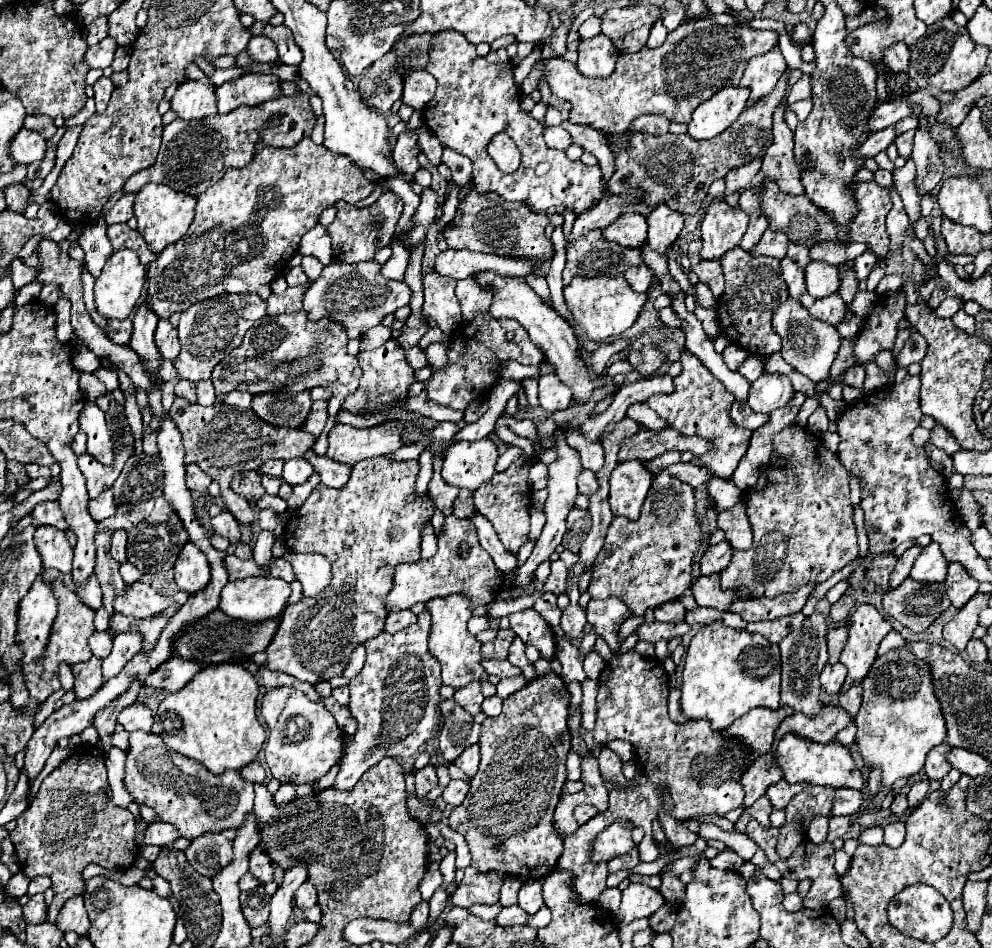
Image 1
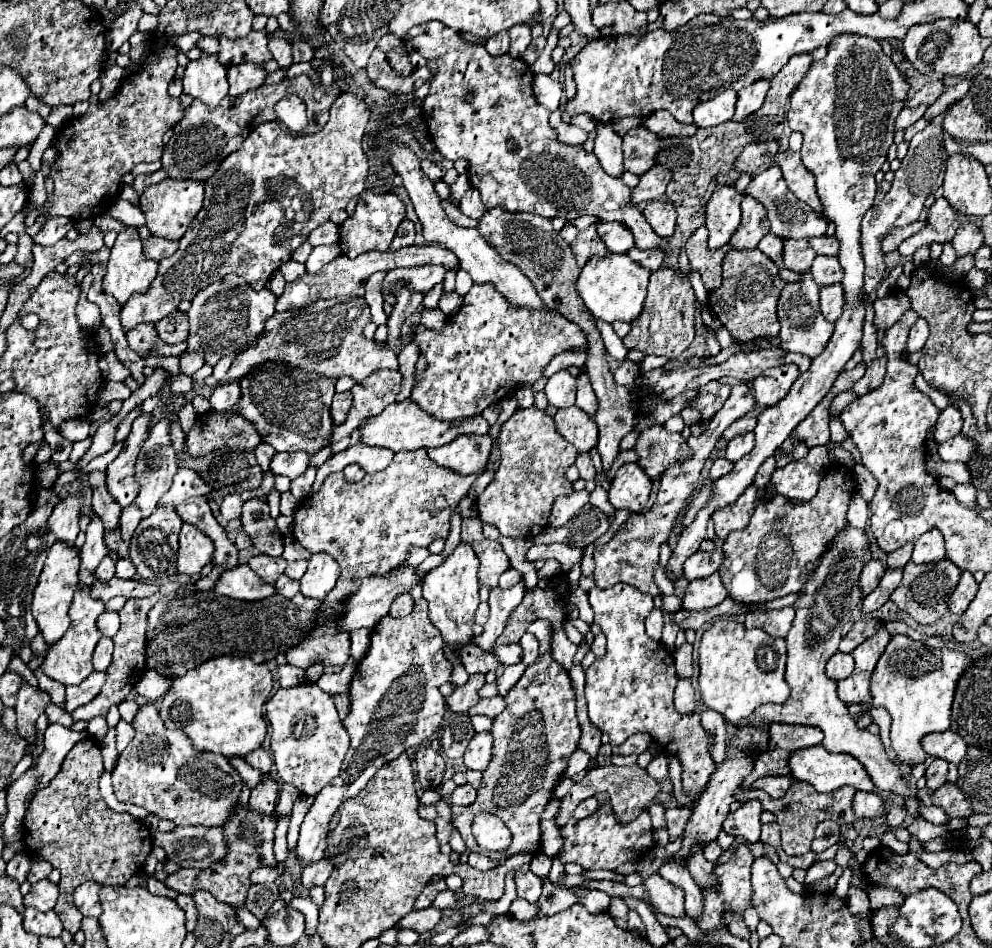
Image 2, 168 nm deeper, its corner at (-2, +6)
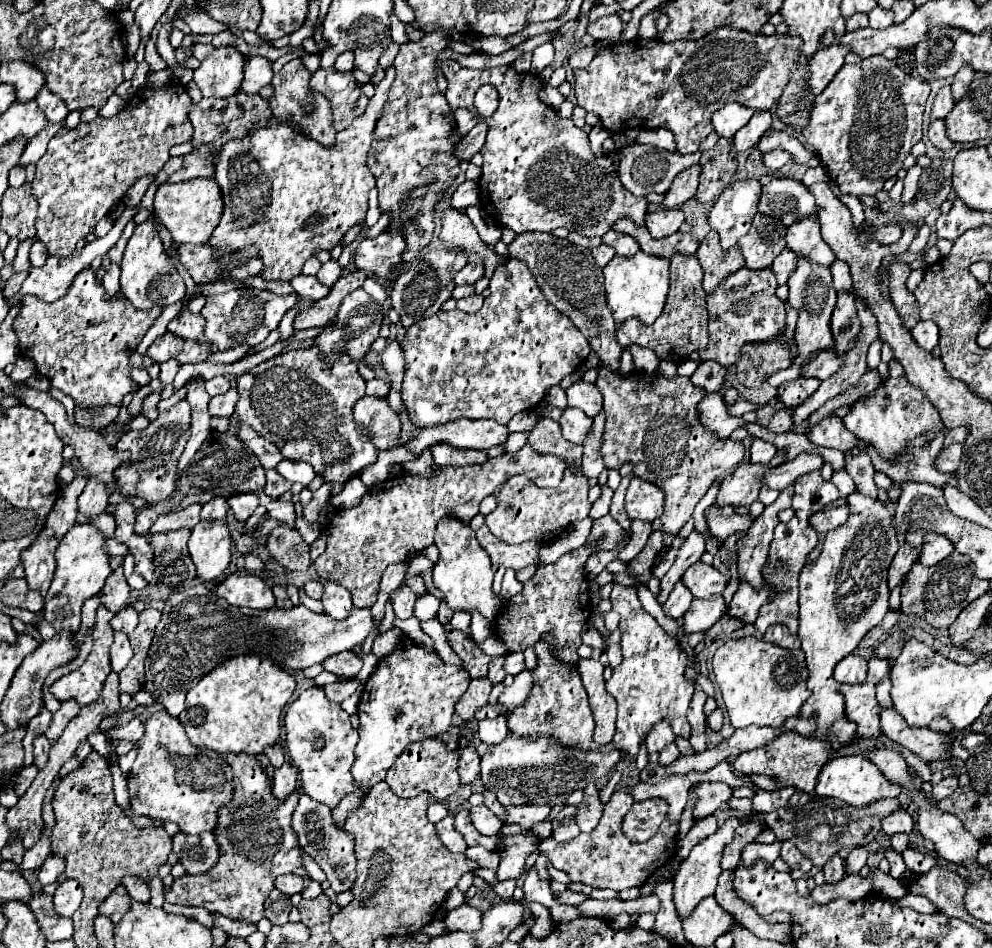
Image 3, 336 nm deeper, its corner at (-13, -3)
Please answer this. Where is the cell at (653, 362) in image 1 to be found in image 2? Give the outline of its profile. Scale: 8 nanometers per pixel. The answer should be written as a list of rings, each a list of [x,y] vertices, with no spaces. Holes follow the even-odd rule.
[[[662,267],[650,275],[648,295],[642,315],[630,323],[630,333],[622,339],[628,349],[640,349],[646,355],[664,355],[668,359],[678,357],[694,341],[694,313],[696,295],[688,275],[682,275],[674,267]]]

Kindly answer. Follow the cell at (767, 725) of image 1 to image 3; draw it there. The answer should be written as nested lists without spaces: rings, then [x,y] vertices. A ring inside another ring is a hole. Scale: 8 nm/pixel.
[[[727,818],[711,836],[701,840],[697,844],[697,848],[693,848],[691,854],[681,862],[681,866],[679,866],[679,870],[675,872],[675,878],[673,878],[673,882],[675,882],[675,896],[673,898],[675,898],[675,908],[677,908],[681,918],[687,916],[697,906],[697,902],[701,898],[715,894],[717,878],[721,874],[721,862],[719,860],[721,860],[723,848],[733,840],[733,832],[739,826],[739,822],[741,822],[739,818]]]

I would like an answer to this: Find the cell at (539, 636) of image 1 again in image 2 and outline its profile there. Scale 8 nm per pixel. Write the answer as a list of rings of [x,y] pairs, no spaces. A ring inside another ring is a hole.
[[[538,619],[528,625],[528,633],[538,639],[538,659],[526,667],[520,681],[506,695],[506,709],[492,723],[492,761],[484,773],[478,799],[470,807],[452,807],[454,827],[460,831],[466,847],[490,859],[504,859],[516,853],[536,853],[540,849],[540,815],[552,799],[556,781],[564,775],[570,755],[578,747],[580,725],[576,719],[576,699],[568,671],[552,659],[550,623]],[[488,811],[500,817],[512,833],[512,843],[506,851],[482,849],[470,827],[472,819]]]

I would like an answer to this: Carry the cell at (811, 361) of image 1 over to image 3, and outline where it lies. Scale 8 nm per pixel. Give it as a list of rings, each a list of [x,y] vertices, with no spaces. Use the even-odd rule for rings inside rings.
[[[799,258],[799,264],[797,264],[793,276],[789,276],[787,286],[789,286],[789,304],[799,314],[797,326],[795,326],[798,357],[790,369],[786,369],[784,372],[780,370],[768,378],[770,385],[775,388],[778,388],[783,382],[798,378],[800,375],[796,375],[796,370],[805,358],[809,358],[813,352],[833,350],[833,342],[835,342],[835,338],[831,334],[831,314],[833,314],[833,308],[837,302],[837,292],[833,290],[829,268],[821,268],[819,264],[809,264],[807,260]]]

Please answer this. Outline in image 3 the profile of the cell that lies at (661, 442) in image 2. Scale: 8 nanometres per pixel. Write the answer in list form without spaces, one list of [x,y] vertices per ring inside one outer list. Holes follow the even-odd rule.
[[[601,368],[595,384],[603,394],[603,410],[607,414],[601,448],[605,466],[621,468],[623,462],[633,462],[635,476],[659,486],[665,492],[665,508],[653,528],[677,534],[707,488],[743,460],[743,444],[725,442],[701,426],[697,402],[705,396],[705,390],[693,386],[689,378],[675,376],[667,380],[643,372],[621,376]]]

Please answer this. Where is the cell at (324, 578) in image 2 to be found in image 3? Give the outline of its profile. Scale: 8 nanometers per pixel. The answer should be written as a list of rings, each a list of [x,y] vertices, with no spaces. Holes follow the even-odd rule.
[[[325,580],[323,582],[323,596],[321,602],[325,606],[325,612],[337,620],[345,618],[349,614],[349,608],[353,608],[351,594],[345,586],[341,586],[335,580]]]

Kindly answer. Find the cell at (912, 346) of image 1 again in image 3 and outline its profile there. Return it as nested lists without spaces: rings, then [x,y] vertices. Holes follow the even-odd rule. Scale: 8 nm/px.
[[[919,322],[913,330],[911,330],[911,336],[913,336],[913,340],[923,348],[923,350],[927,350],[927,352],[931,352],[935,346],[937,346],[937,342],[939,342],[939,328],[937,328],[937,324],[933,324],[933,322]]]

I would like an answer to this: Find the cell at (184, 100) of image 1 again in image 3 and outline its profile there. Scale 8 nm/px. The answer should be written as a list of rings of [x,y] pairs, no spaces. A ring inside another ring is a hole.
[[[229,46],[215,48],[213,56],[205,58],[195,70],[195,84],[203,98],[229,98],[239,92],[243,82],[245,58]]]

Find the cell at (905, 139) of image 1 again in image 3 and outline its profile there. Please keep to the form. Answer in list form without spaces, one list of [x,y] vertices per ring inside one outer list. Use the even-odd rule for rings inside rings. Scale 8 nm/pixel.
[[[933,120],[931,124],[929,124],[929,140],[933,142],[933,146],[937,146],[937,148],[941,148],[941,150],[949,150],[949,148],[953,148],[955,144],[947,138],[947,128],[945,128],[945,122],[943,120]]]

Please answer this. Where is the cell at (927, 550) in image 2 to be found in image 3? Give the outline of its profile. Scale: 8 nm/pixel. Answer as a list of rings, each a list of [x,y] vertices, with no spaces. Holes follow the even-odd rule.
[[[931,532],[923,540],[923,552],[919,556],[919,562],[923,566],[933,566],[933,564],[945,560],[951,552],[953,552],[953,544],[945,536]]]

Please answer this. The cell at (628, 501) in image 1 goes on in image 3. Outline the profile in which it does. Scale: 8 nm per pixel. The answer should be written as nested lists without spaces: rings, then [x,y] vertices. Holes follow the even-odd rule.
[[[633,476],[625,494],[625,512],[631,520],[653,522],[663,512],[663,492],[651,482]]]

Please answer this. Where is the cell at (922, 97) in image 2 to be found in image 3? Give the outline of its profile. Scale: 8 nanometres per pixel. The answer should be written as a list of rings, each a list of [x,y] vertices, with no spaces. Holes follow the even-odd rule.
[[[961,68],[961,72],[957,72],[957,76],[953,76],[953,84],[951,84],[951,94],[953,94],[953,100],[961,100],[973,80],[973,68]]]

